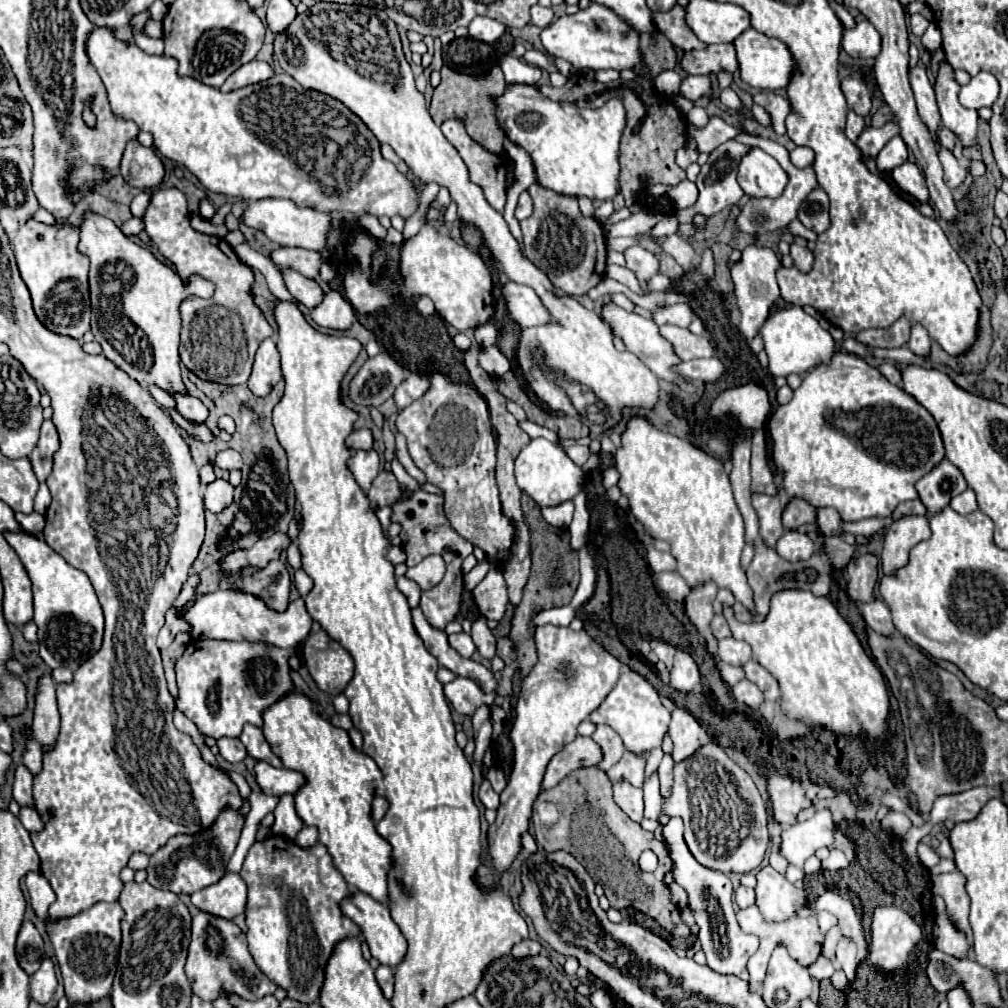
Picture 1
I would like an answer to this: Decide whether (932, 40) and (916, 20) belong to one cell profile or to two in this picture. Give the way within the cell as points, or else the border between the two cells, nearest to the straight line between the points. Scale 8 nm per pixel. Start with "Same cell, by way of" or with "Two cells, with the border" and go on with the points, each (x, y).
Two cells, with the border (921, 38), (925, 34), (925, 31), (929, 28), (930, 22)

